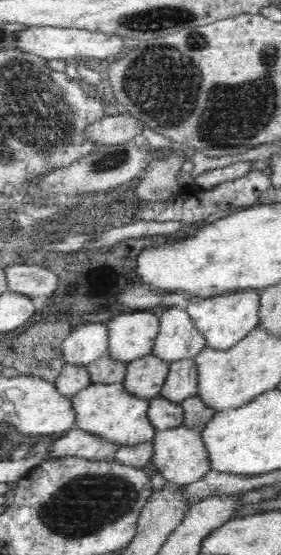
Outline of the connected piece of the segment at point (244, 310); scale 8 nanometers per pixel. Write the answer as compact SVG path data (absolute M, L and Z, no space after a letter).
M245 288L241 292L225 292L199 301L190 300L186 311L207 340L207 347L225 351L246 338L259 324L260 294L255 288Z

